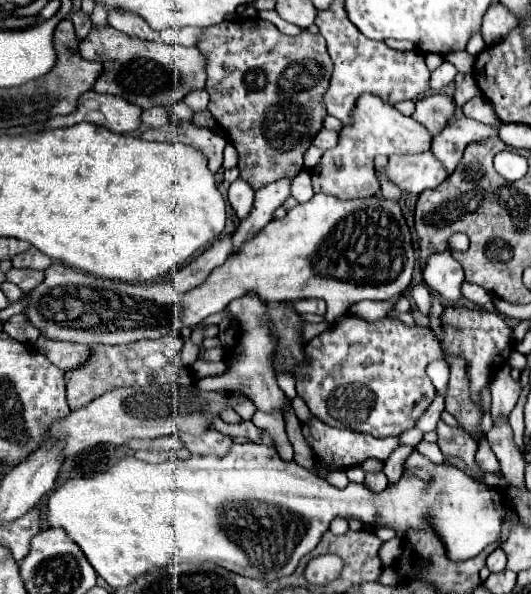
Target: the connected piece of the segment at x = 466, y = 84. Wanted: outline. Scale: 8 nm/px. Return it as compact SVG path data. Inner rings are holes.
M457 74L455 76L455 94L453 100L457 106L463 106L473 96L481 96L481 90L471 74Z

